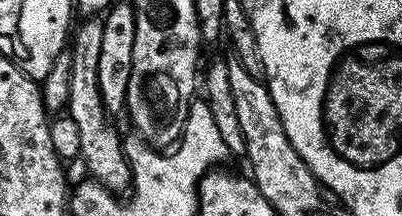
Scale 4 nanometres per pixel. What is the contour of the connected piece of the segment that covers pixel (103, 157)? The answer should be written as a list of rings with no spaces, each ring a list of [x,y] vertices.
[[[88,17],[83,22],[80,28],[79,26],[75,28],[70,39],[72,64],[70,65],[70,97],[66,115],[72,118],[72,123],[76,126],[80,155],[84,158],[89,173],[92,174],[89,176],[110,192],[127,192],[132,185],[132,171],[128,167],[128,158],[124,152],[124,139],[112,128],[113,120],[108,110],[102,105],[102,93],[99,92],[98,87],[98,57],[102,50],[104,21],[100,17]]]

